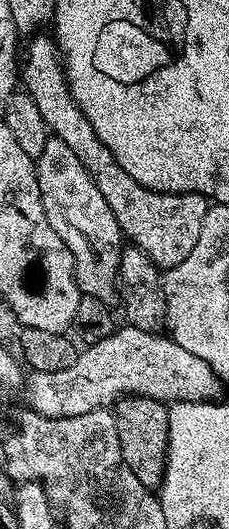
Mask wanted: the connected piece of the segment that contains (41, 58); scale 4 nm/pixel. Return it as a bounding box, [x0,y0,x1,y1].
[19,35,211,271]

